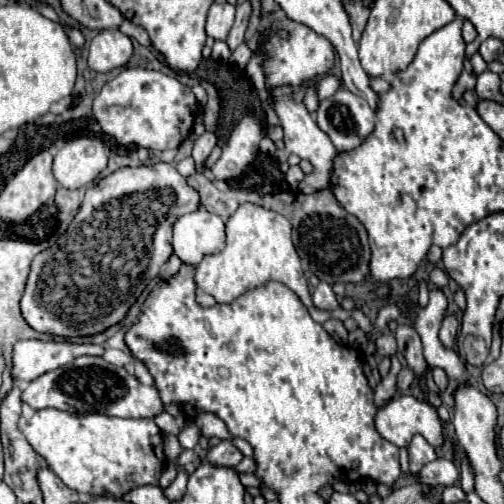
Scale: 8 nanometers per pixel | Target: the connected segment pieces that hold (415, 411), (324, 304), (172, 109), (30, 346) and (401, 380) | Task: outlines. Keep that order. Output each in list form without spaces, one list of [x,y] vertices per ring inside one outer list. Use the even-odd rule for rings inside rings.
[[[410,394],[396,396],[384,408],[378,410],[376,430],[384,440],[388,440],[388,442],[392,442],[400,448],[408,446],[412,442],[414,434],[422,434],[428,440],[428,444],[432,444],[434,448],[440,448],[444,444],[444,422],[440,420],[436,408],[428,402],[424,402],[424,400],[418,400],[418,398],[410,396]]]
[[[320,282],[316,286],[316,290],[312,294],[312,302],[320,310],[336,310],[338,308],[338,300],[336,300],[336,294],[332,292],[332,286],[324,284],[324,282]]]
[[[126,68],[104,84],[94,98],[94,118],[102,130],[116,138],[118,144],[136,144],[152,150],[172,150],[188,136],[198,114],[196,96],[188,86],[162,72],[144,68]],[[184,124],[184,136],[182,136]]]
[[[20,340],[14,344],[12,374],[18,380],[34,380],[44,372],[56,370],[72,360],[92,354],[102,356],[104,348],[94,344],[70,344],[54,340]]]
[[[402,368],[402,372],[398,374],[398,392],[404,392],[412,386],[412,382],[416,380],[416,374],[412,372],[412,368]]]

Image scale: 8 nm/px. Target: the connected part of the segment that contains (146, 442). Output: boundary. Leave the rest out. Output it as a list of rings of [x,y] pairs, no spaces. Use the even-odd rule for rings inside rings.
[[[54,408],[36,410],[32,418],[20,418],[20,430],[32,448],[50,464],[52,472],[72,490],[80,494],[100,496],[102,492],[112,492],[122,496],[124,492],[144,486],[158,484],[162,468],[164,468],[164,448],[162,448],[162,432],[152,418],[112,418],[104,414],[80,414],[80,412],[60,412]]]

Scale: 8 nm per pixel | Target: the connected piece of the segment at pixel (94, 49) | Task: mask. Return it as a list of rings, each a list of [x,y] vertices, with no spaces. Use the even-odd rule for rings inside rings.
[[[102,30],[90,42],[88,64],[96,72],[110,72],[124,66],[133,53],[133,45],[120,30]]]

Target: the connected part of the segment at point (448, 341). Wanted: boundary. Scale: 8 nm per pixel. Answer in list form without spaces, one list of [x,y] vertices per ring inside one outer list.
[[[448,314],[442,322],[442,328],[440,328],[440,340],[446,348],[452,348],[454,346],[454,340],[456,340],[456,332],[460,328],[460,322],[456,318],[456,314]]]

